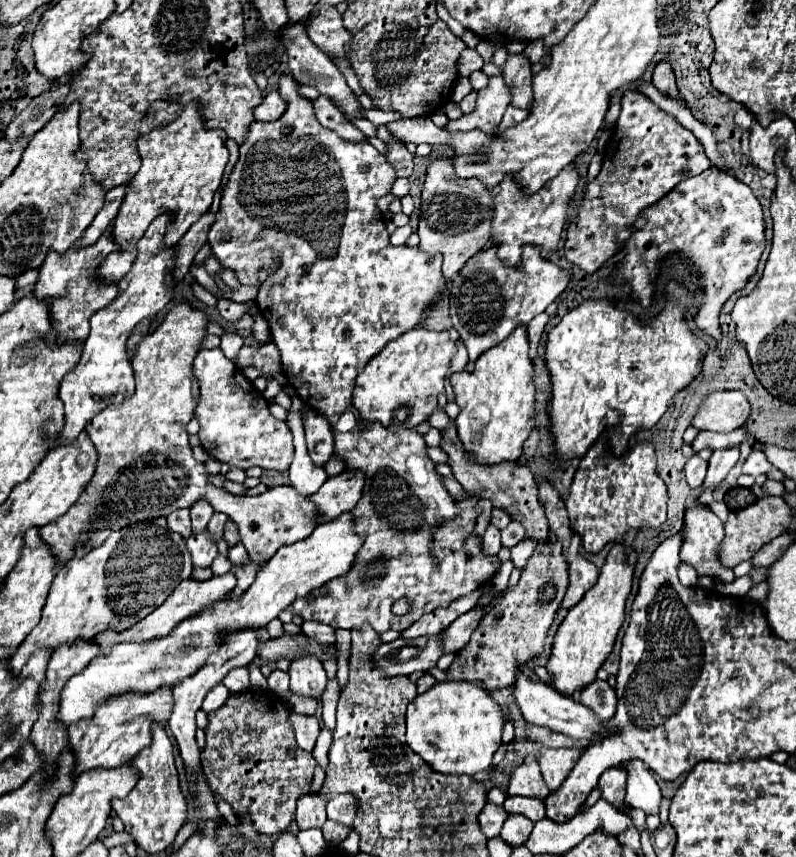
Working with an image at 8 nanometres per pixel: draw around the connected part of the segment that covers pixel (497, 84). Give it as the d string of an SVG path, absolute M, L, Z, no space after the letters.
M495 75L489 79L489 85L479 91L477 95L477 107L471 115L459 117L445 125L447 131L471 131L471 129L481 129L487 135L495 135L497 125L501 123L501 117L511 101L511 93L505 87L503 75Z

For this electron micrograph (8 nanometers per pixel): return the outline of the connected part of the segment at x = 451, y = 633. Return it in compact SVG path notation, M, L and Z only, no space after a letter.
M479 605L477 609L457 617L447 629L445 629L442 647L444 653L456 653L467 645L471 633L475 631L477 623L483 618L483 610L486 605Z

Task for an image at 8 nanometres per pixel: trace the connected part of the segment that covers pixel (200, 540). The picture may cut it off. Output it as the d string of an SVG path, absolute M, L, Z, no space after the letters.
M207 531L199 535L191 535L187 539L187 549L191 553L193 567L209 567L217 557L217 545L211 541Z

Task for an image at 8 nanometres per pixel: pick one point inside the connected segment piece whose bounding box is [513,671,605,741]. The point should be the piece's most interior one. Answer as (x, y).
(540, 704)

